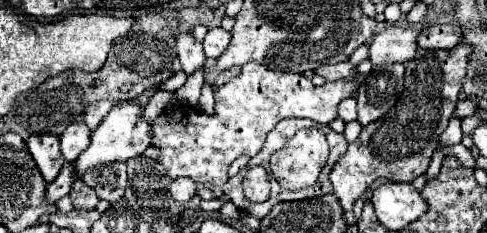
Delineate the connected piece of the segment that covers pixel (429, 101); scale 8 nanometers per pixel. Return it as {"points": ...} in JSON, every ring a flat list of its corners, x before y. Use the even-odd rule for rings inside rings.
{"points":[[461,43,449,51,419,49,415,59,405,63,405,91,395,107,375,123,363,127,359,139,349,143,347,153,329,173,333,193,345,211,351,211,355,201,379,177,393,183,411,183,427,171,431,155,437,149,437,137,445,131,455,111,469,57,471,45]]}

